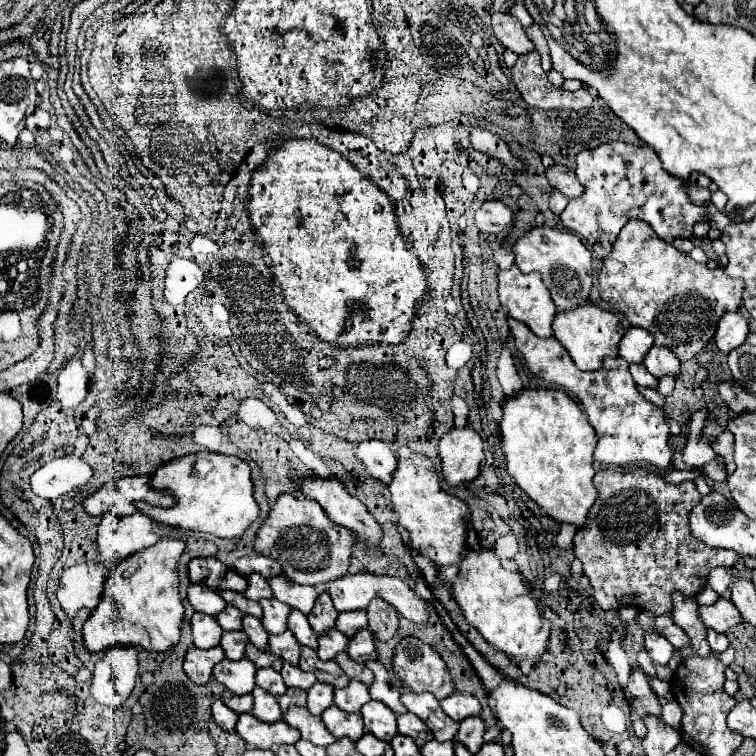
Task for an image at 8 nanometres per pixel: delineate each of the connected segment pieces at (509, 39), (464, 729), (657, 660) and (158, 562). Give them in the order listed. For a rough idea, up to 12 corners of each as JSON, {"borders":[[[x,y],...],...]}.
{"borders":[[[493,14],[493,32],[515,54],[533,50],[521,22]],[[479,716],[459,722],[455,740],[471,754],[483,746],[485,726]],[[657,632],[645,634],[653,664],[671,660],[675,648]],[[161,538],[119,562],[83,624],[89,652],[167,648],[181,632],[177,560]]]}

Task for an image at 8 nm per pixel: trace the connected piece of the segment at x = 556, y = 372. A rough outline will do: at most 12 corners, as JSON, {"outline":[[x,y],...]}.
{"outline":[[509,328],[527,368],[581,402],[595,460],[671,464],[663,408],[639,394],[629,362],[575,366],[557,338]]}

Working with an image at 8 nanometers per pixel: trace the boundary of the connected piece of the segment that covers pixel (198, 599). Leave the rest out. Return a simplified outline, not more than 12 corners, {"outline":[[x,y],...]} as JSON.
{"outline":[[203,584],[187,588],[195,612],[209,616],[227,606],[215,590]]}

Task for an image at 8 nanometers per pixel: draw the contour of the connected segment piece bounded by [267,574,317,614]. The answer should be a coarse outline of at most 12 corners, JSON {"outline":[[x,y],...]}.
{"outline":[[287,576],[267,578],[273,596],[309,614],[317,590]]}

